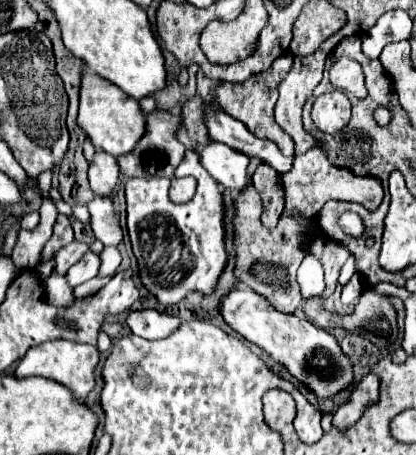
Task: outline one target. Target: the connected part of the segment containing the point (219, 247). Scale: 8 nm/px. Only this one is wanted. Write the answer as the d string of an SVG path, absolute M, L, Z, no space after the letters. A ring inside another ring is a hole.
M186 150L184 160L176 168L176 178L194 176L198 182L196 194L186 204L174 204L169 199L170 178L130 178L124 186L126 194L126 224L132 242L132 252L138 260L142 286L164 306L176 306L190 292L210 296L216 290L218 278L224 272L228 254L224 246L224 200L218 184L200 162L200 156Z

